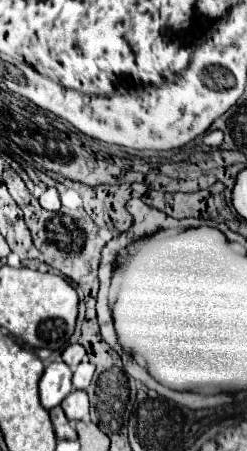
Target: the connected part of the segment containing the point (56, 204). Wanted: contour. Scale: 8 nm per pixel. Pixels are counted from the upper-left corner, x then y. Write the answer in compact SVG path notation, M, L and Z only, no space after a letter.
M47 187L48 190L39 197L38 201L40 205L51 212L58 212L61 210L61 206L63 206L63 202L61 202L61 194L58 193L56 187Z

